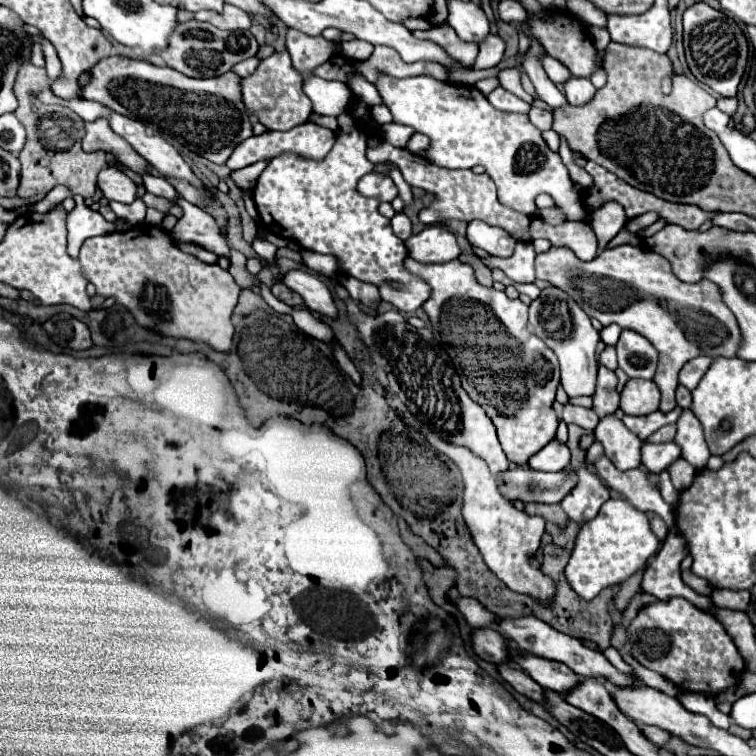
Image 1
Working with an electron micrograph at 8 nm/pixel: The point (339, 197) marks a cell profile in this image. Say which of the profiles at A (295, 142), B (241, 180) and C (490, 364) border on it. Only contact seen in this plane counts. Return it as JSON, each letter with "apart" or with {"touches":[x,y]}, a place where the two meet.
{"A":{"touches":[305,157]},"B":{"touches":[259,175]},"C":{"touches":[417,278]}}

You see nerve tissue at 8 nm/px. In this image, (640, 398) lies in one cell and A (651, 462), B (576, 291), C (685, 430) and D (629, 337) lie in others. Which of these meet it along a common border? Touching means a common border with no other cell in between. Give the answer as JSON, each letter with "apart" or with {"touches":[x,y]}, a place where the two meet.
{"A":"apart","B":{"touches":[659,392]},"C":"apart","D":{"touches":[641,378]}}

